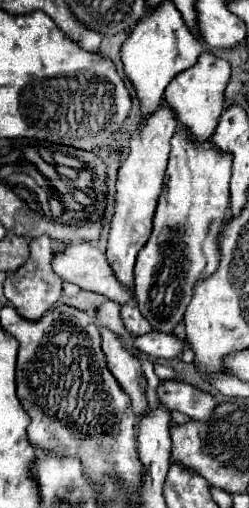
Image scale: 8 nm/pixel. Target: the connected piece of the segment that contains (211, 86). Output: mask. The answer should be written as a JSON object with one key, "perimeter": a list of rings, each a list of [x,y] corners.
{"perimeter":[[[202,54],[198,62],[178,74],[168,86],[164,94],[164,104],[172,108],[176,120],[188,130],[192,142],[206,142],[218,124],[218,118],[224,110],[224,88],[230,78],[230,64],[214,54]]]}

